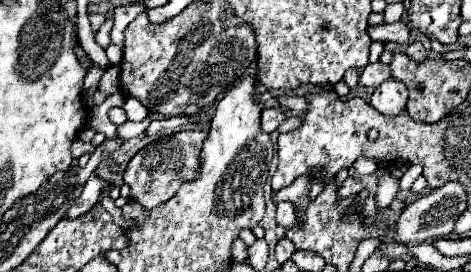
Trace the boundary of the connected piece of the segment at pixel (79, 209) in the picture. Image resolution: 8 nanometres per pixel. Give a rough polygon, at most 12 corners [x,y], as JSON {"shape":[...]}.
{"shape":[[93,174],[81,196],[69,208],[69,218],[79,218],[99,202],[105,186]]}

